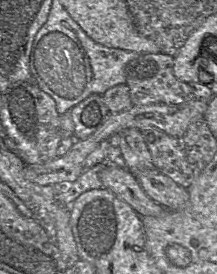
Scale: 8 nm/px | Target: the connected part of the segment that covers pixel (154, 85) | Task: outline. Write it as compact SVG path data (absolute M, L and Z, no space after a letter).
M165 53L140 54L126 67L126 84L130 90L133 105L164 103L179 105L196 99L194 86L182 82L174 75L174 56Z

